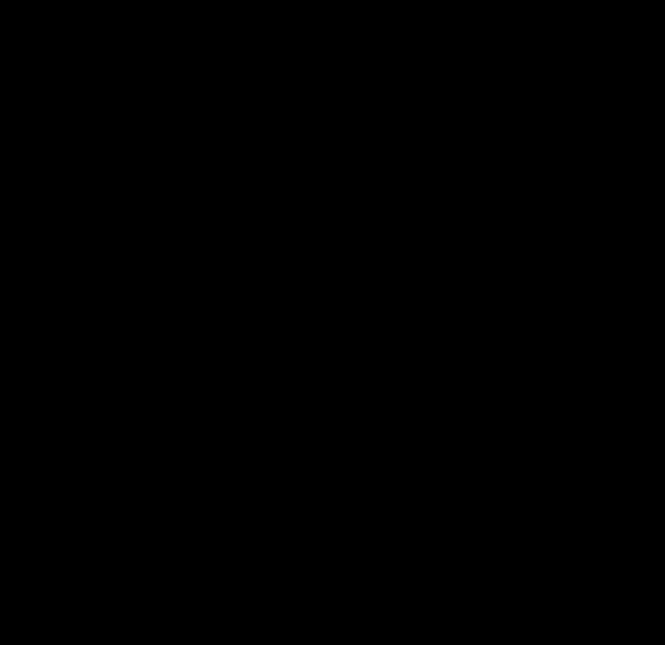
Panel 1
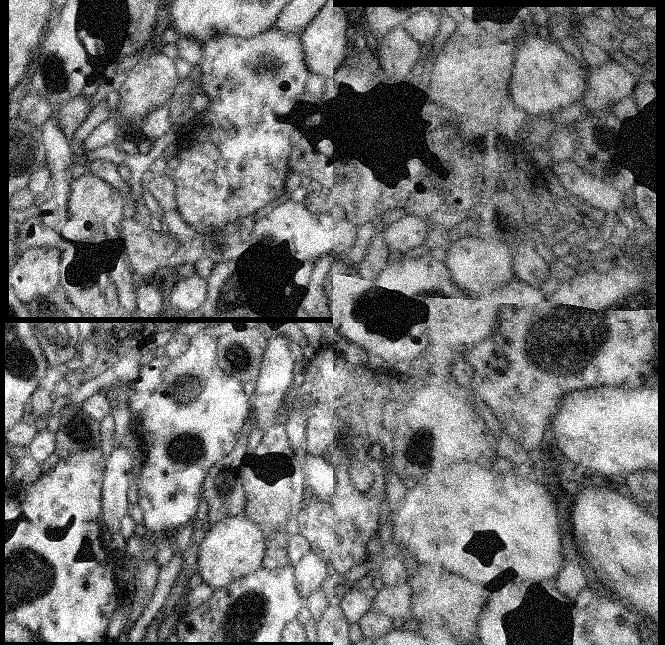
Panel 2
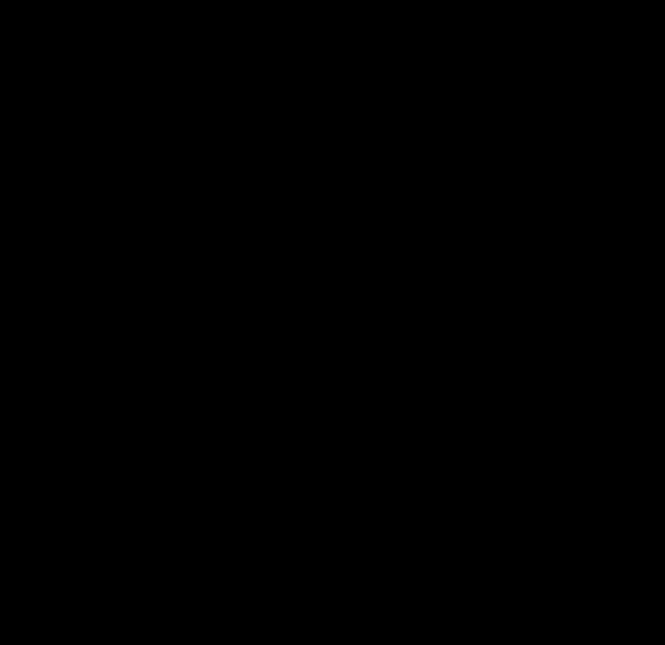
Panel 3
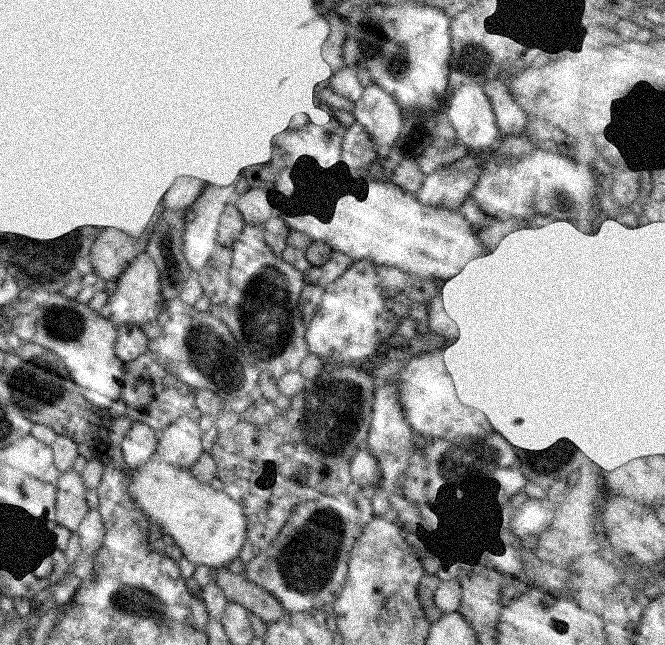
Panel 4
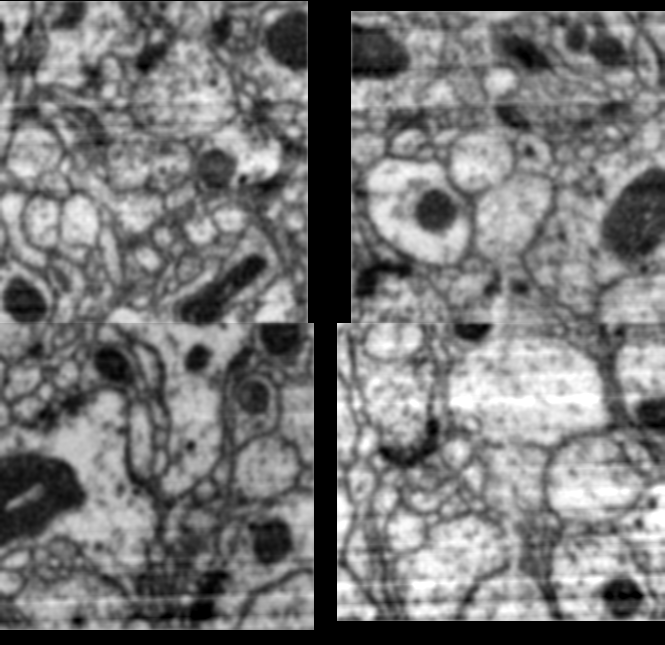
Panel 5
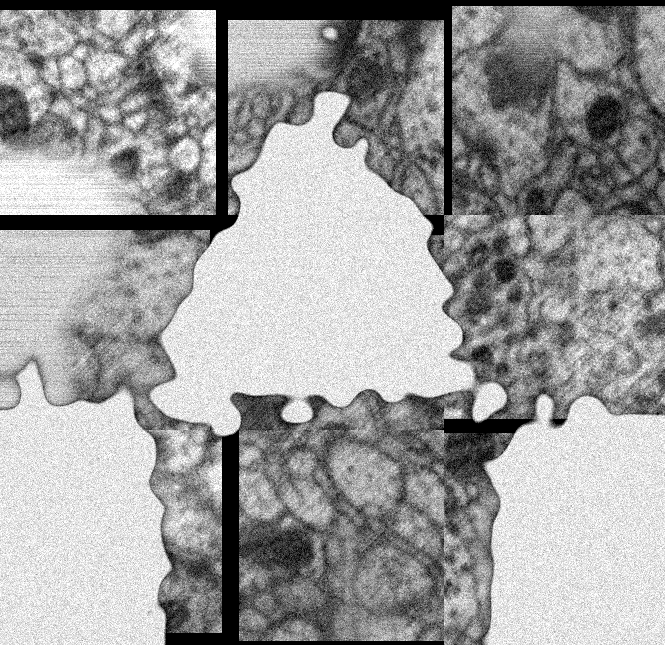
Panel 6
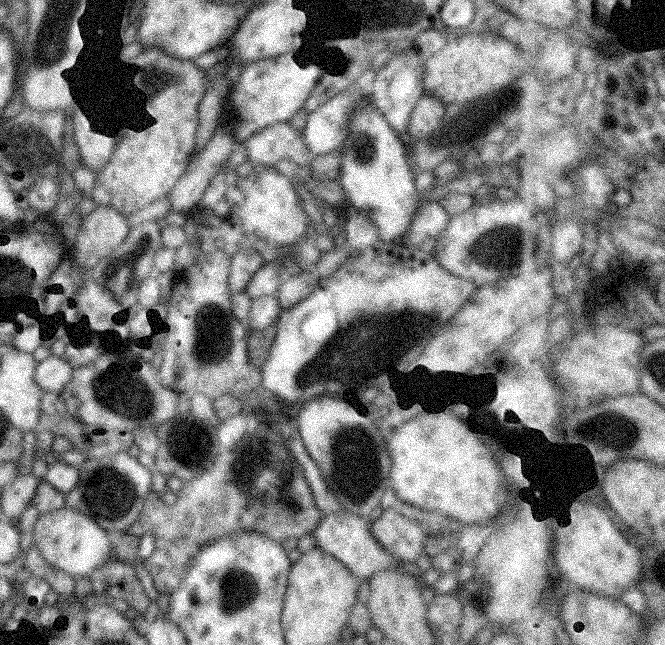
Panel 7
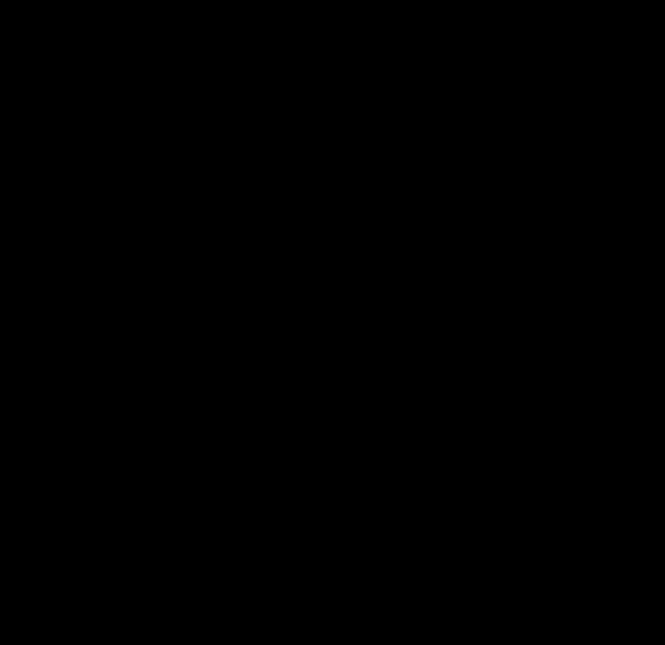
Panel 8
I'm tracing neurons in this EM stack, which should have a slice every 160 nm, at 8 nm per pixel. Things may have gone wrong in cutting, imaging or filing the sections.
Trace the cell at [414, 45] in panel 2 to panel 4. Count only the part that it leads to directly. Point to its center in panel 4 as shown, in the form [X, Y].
[510, 120]

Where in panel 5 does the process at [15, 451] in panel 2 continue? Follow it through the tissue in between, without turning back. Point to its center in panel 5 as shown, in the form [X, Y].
[20, 380]

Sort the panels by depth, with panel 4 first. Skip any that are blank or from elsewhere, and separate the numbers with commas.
4, 7, 6, 5, 2

